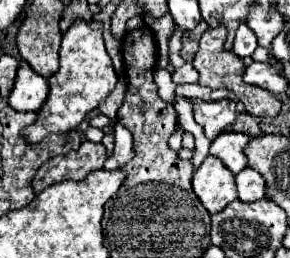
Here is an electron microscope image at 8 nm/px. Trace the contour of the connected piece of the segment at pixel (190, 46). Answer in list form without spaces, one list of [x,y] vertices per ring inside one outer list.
[[[202,20],[194,32],[184,32],[184,34],[182,34],[182,58],[184,58],[186,62],[192,62],[194,54],[196,54],[196,50],[198,50],[200,36],[202,36],[206,30],[208,30],[208,24]]]

